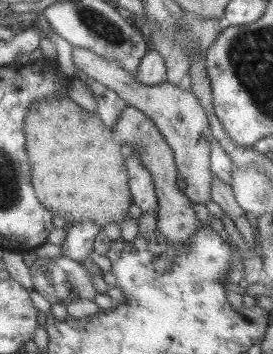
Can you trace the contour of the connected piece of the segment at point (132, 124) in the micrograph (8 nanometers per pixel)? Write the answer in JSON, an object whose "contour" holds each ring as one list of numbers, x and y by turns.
{"contour":[[126,105,122,112,120,112,120,118,115,120,115,125,111,129,115,134,115,140,120,145,129,145,151,175,154,182,154,191,158,198,156,230,162,233,167,244,188,242,190,236,198,227,198,218,191,209,190,200,177,190,175,179,178,172,176,171,172,150,161,135,159,135,157,127,153,125,153,120,145,116,138,108]]}

